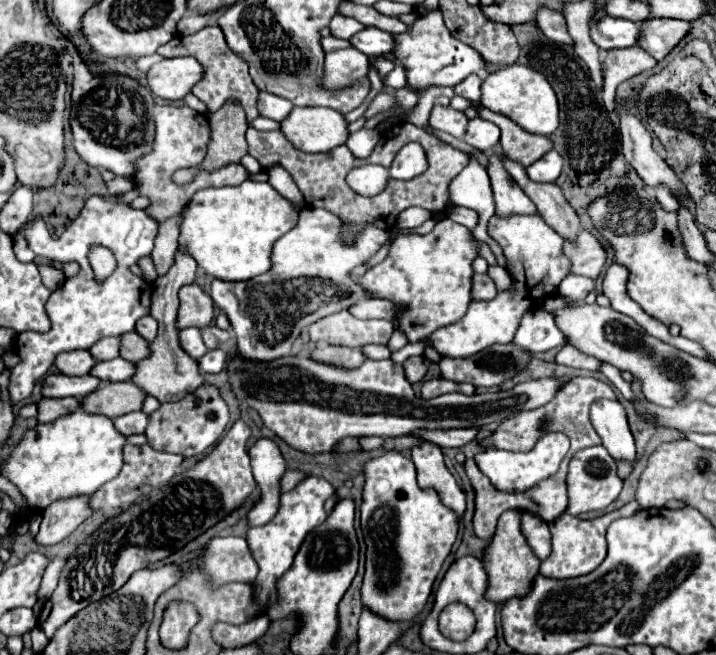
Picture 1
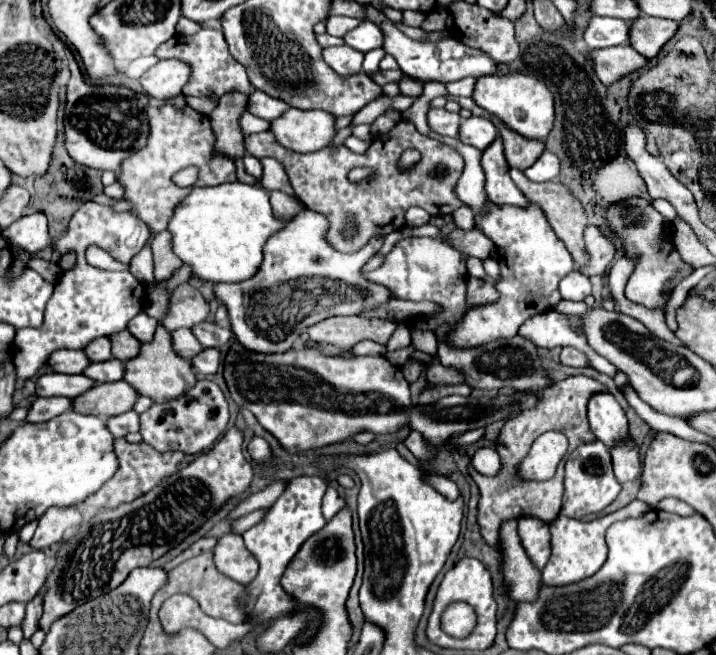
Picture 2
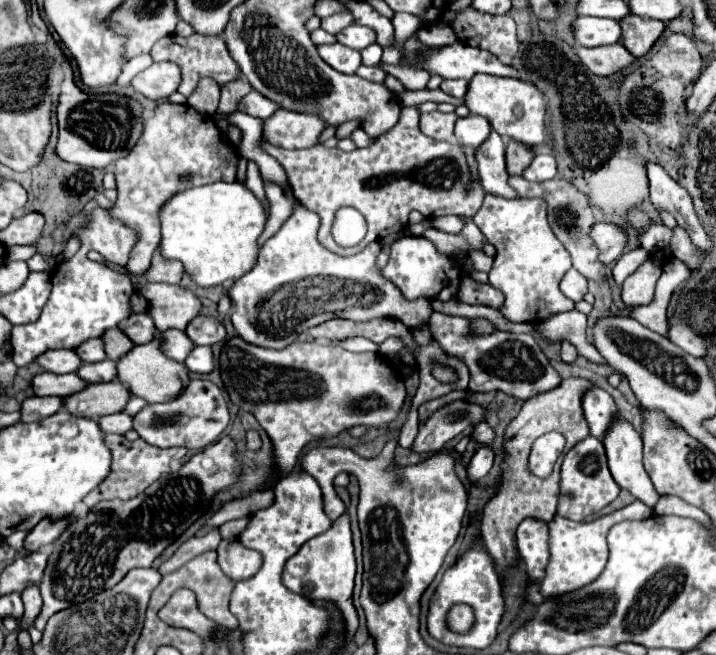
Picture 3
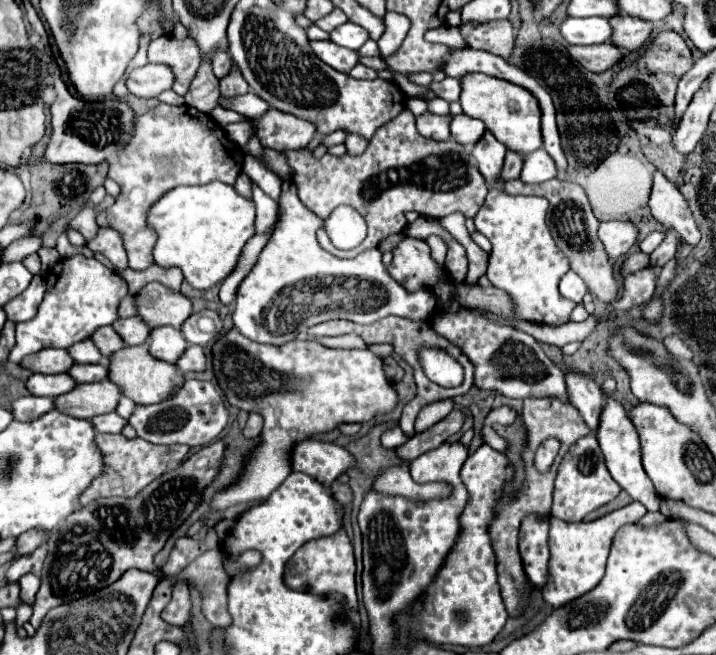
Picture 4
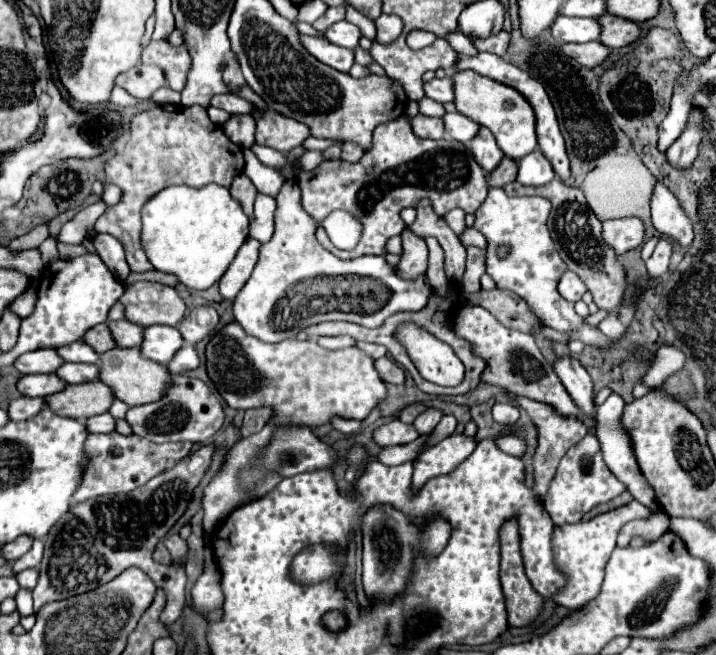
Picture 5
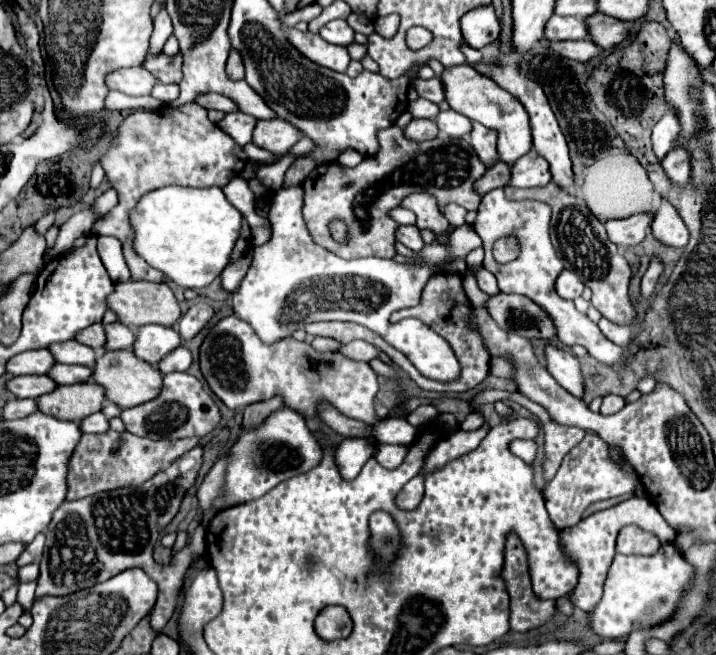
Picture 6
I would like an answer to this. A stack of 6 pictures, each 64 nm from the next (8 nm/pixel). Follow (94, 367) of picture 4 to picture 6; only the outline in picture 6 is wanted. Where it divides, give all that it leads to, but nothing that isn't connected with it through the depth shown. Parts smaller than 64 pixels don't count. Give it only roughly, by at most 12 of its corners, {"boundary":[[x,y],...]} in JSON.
{"boundary":[[54,364],[48,376],[56,384],[86,382],[88,366]]}

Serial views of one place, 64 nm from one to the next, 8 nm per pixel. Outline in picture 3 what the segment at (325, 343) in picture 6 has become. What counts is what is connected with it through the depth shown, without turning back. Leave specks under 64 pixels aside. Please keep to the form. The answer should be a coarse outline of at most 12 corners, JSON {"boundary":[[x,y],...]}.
{"boundary":[[346,338],[338,344],[350,352],[376,352],[366,338]]}

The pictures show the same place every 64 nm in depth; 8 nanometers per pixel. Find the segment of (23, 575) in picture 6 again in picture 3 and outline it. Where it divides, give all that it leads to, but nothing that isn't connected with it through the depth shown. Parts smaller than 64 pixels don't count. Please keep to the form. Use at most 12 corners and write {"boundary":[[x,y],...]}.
{"boundary":[[30,586],[22,594],[24,620],[28,630],[42,608],[38,586]]}

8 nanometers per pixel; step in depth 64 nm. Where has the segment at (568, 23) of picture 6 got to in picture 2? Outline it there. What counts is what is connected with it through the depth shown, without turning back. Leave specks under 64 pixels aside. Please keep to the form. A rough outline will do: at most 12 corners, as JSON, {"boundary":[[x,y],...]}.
{"boundary":[[590,18],[584,44],[606,48],[628,42],[630,22]]}

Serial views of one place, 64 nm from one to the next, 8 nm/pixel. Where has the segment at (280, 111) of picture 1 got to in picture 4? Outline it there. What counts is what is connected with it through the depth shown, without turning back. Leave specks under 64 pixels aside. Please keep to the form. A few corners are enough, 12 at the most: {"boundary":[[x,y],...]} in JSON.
{"boundary":[[252,92],[224,100],[218,106],[258,120],[268,104]]}

